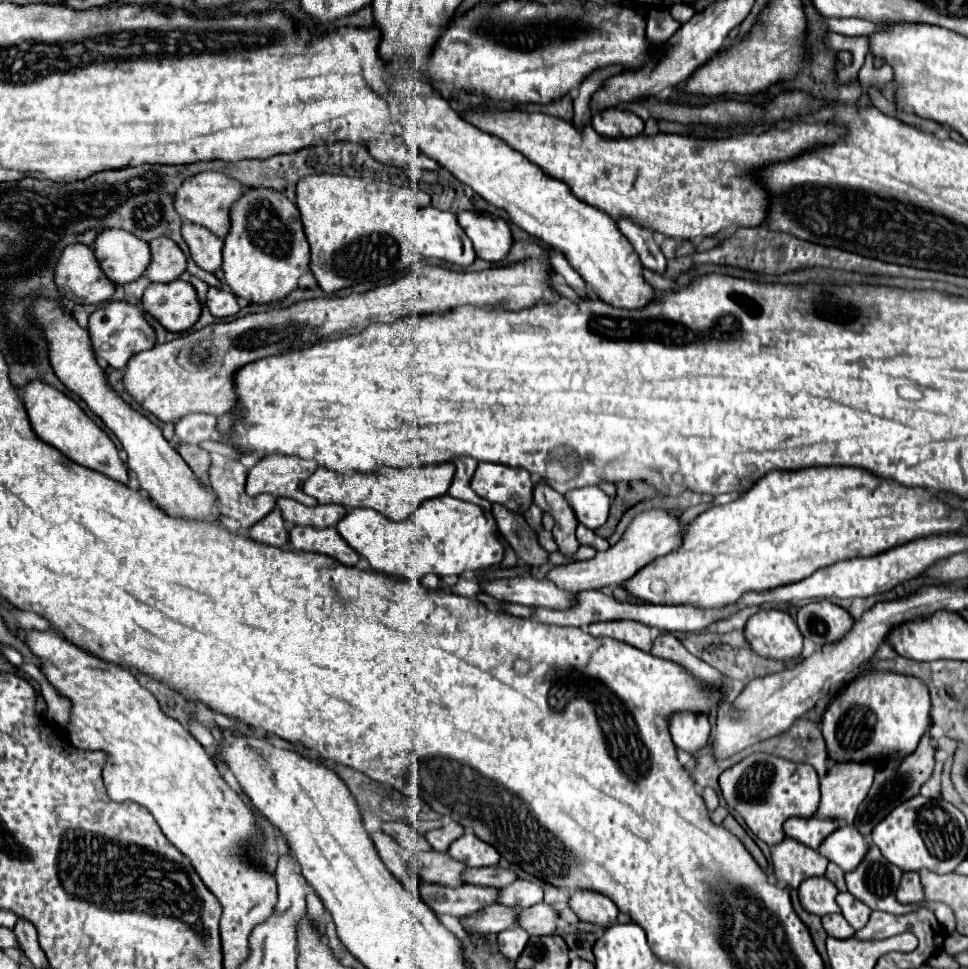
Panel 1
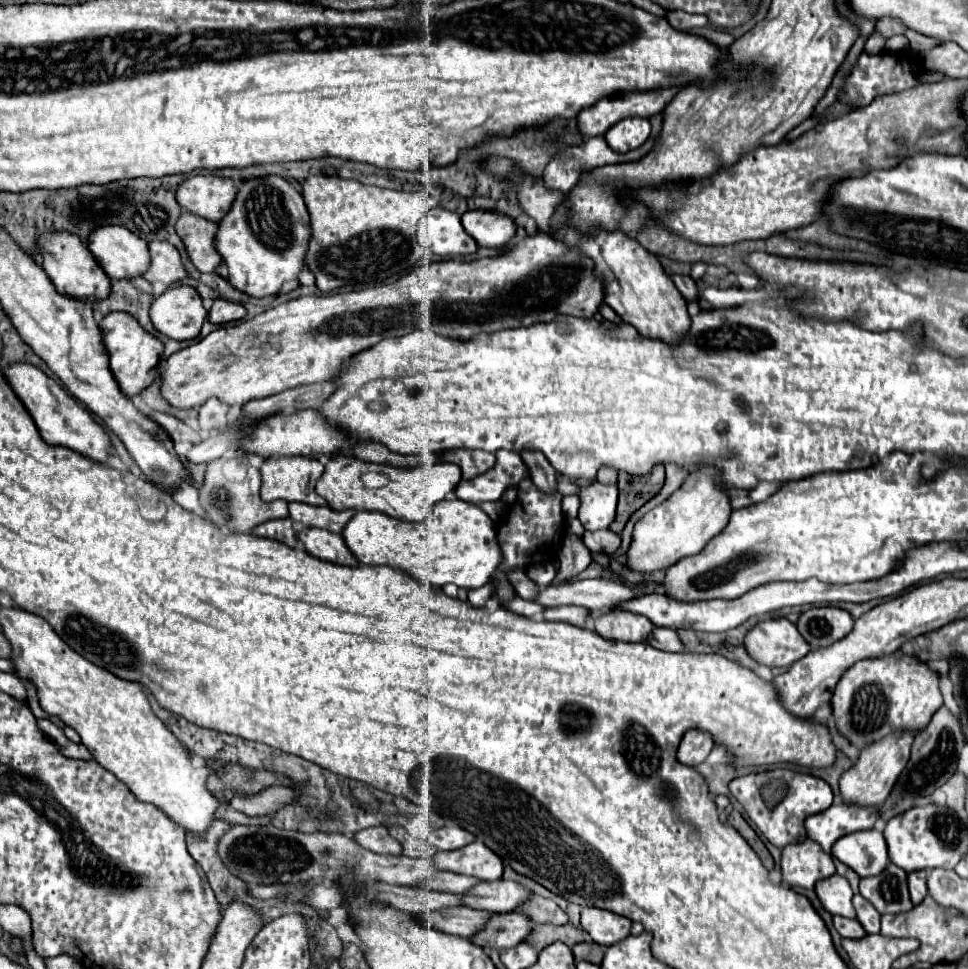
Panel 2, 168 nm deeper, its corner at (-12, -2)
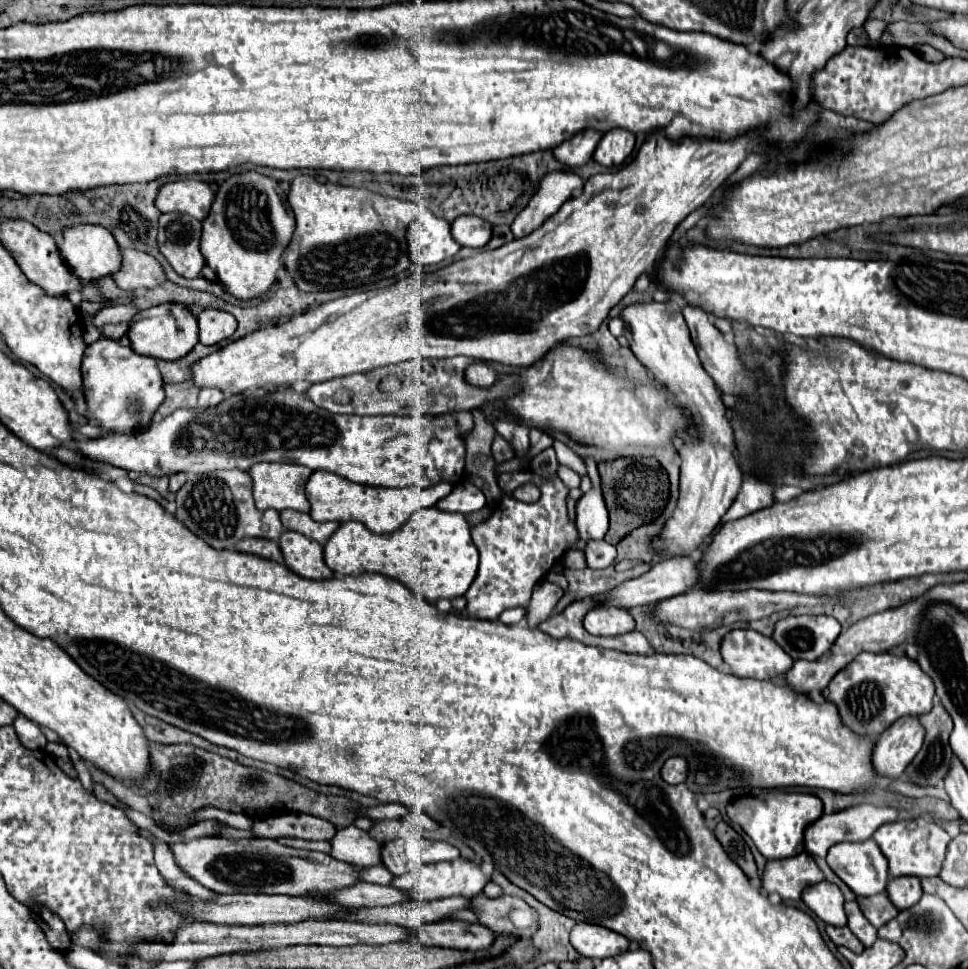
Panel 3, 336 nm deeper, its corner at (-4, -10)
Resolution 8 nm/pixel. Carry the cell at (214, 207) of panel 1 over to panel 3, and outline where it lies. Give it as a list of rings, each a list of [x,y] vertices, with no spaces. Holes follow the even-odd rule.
[[[178,179],[160,187],[156,195],[156,207],[160,213],[186,213],[204,221],[214,201],[212,189],[198,179]]]

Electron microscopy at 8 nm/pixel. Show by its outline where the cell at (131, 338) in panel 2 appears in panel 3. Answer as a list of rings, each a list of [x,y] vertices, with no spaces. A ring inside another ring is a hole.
[[[98,339],[96,343],[86,347],[84,361],[82,361],[82,377],[84,377],[84,399],[86,399],[86,413],[88,419],[96,419],[96,423],[106,433],[120,433],[128,435],[140,429],[146,429],[152,421],[156,409],[164,403],[164,381],[156,367],[156,359],[142,357],[134,353],[130,347],[122,347],[118,341],[112,339]]]

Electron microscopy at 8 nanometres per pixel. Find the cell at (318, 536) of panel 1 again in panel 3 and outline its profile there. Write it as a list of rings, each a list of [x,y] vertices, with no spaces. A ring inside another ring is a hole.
[[[284,531],[278,539],[278,545],[284,555],[286,567],[296,575],[314,581],[330,579],[334,575],[324,563],[322,545],[318,545],[316,541],[310,541],[308,537],[302,537],[294,531]]]

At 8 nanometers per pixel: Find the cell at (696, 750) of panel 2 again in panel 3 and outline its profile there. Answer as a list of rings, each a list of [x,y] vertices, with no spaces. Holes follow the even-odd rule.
[[[670,757],[662,767],[662,779],[666,783],[670,783],[670,785],[684,783],[686,781],[686,773],[688,773],[688,767],[686,767],[686,759],[684,757]]]

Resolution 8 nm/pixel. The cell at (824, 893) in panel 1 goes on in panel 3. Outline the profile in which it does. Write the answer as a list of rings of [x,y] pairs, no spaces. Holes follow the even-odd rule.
[[[820,881],[820,883],[804,889],[802,901],[824,923],[834,925],[834,927],[844,927],[846,925],[844,897],[842,897],[842,891],[836,885],[828,883],[828,881]]]

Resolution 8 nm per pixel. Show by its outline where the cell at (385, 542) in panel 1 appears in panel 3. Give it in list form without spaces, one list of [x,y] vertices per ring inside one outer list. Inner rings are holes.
[[[430,507],[430,509],[416,511],[400,529],[386,533],[386,535],[368,533],[368,529],[356,521],[340,523],[336,533],[324,545],[324,561],[336,575],[354,575],[354,573],[374,571],[374,573],[400,581],[410,591],[414,591],[420,599],[424,599],[428,603],[436,603],[442,597],[454,599],[468,591],[468,587],[472,585],[476,571],[478,571],[478,549],[472,543],[470,525],[466,523],[462,513],[446,513],[436,507]]]

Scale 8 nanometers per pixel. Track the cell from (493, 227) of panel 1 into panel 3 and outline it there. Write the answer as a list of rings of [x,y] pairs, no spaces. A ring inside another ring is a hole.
[[[458,217],[452,221],[452,237],[462,247],[484,247],[492,237],[492,227],[480,217]]]

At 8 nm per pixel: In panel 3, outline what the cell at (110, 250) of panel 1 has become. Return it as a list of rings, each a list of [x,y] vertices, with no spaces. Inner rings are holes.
[[[72,225],[72,229],[64,229],[64,233],[58,235],[56,243],[62,259],[68,263],[72,273],[82,281],[94,281],[112,275],[122,265],[120,247],[116,245],[116,239],[112,237],[112,233],[108,233],[108,229],[100,225]]]

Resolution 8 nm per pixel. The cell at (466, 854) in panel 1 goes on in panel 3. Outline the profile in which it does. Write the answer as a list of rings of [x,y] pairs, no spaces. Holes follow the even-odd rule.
[[[460,857],[460,859],[448,861],[448,863],[420,865],[416,871],[394,877],[390,885],[404,891],[410,899],[436,901],[436,899],[446,899],[446,897],[476,897],[486,883],[488,883],[488,877],[482,873],[482,869],[478,865],[474,865],[472,861],[466,861]]]

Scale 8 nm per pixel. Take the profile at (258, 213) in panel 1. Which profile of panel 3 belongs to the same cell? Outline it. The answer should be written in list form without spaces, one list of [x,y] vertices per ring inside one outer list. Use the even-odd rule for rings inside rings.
[[[244,171],[218,187],[212,209],[202,223],[200,251],[228,293],[238,299],[260,297],[276,281],[282,251],[290,243],[294,227],[294,213],[276,193],[276,181],[256,171]]]

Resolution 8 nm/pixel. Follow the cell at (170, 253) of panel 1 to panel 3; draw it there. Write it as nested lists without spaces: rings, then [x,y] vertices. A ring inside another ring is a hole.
[[[122,249],[122,267],[120,271],[112,273],[112,279],[120,289],[134,291],[138,287],[152,289],[164,283],[166,275],[152,255],[136,249]]]

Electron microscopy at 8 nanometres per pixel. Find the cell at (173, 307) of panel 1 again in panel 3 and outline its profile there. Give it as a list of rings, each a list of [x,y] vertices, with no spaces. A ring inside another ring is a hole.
[[[162,303],[134,315],[134,321],[130,323],[128,329],[128,339],[130,339],[130,347],[140,355],[152,359],[176,361],[188,355],[198,343],[198,321],[196,315],[192,315],[184,305]]]

